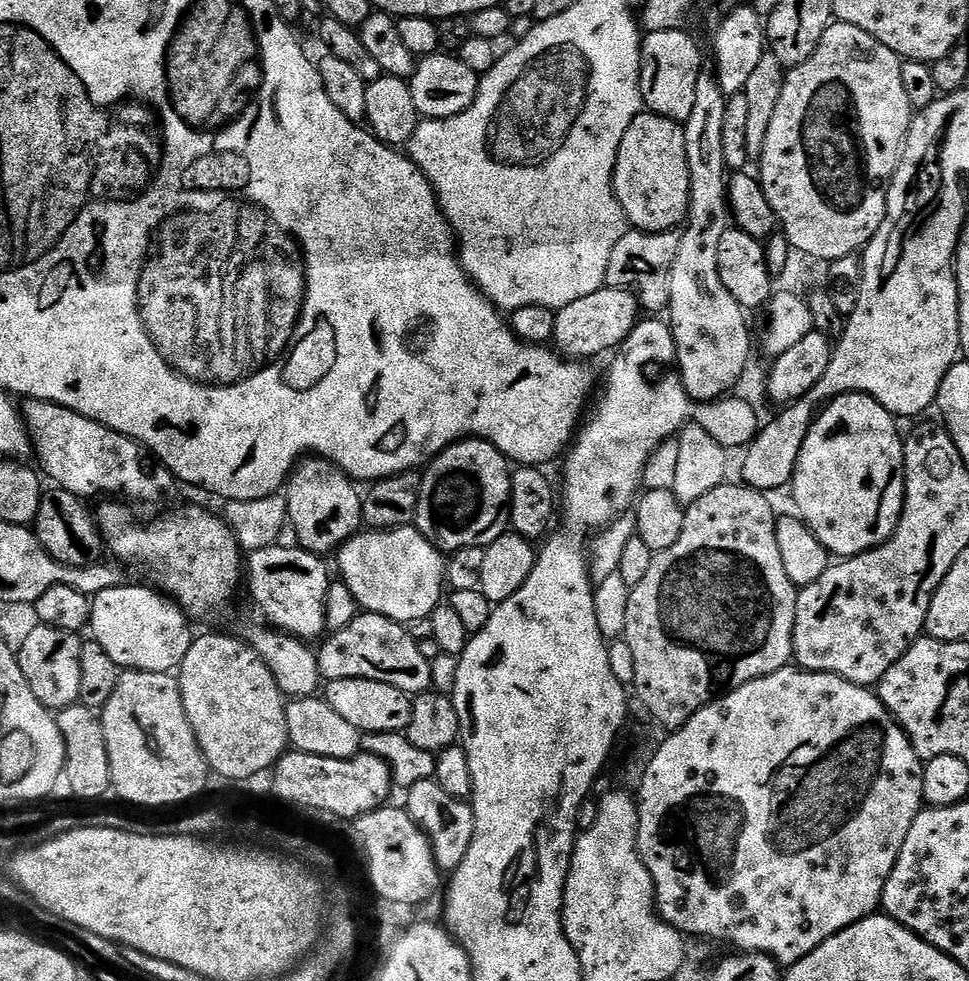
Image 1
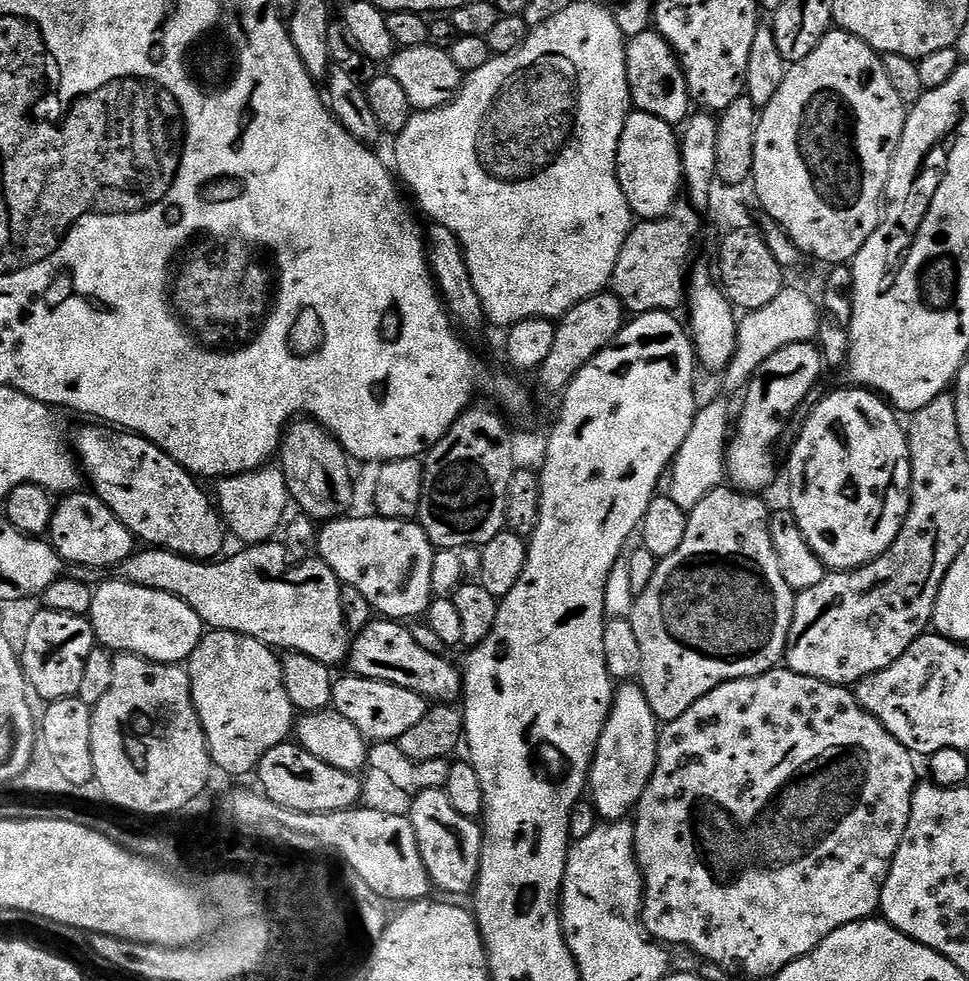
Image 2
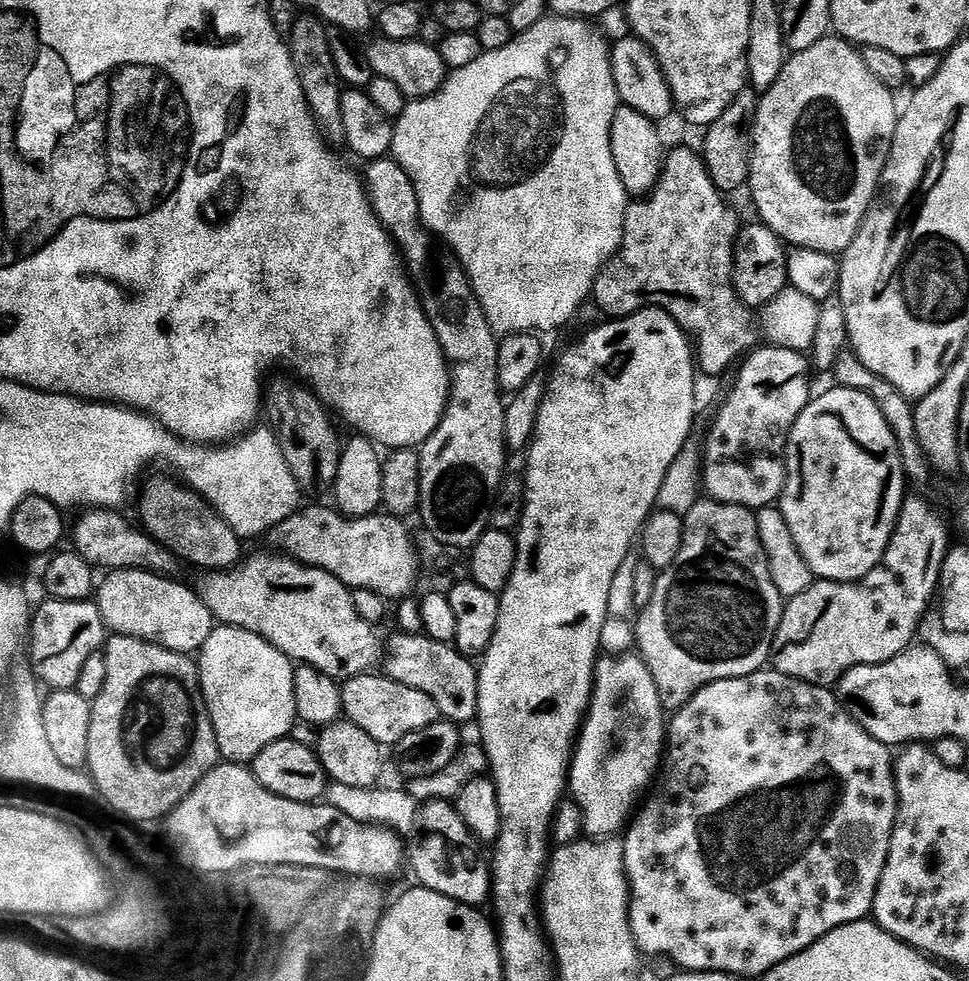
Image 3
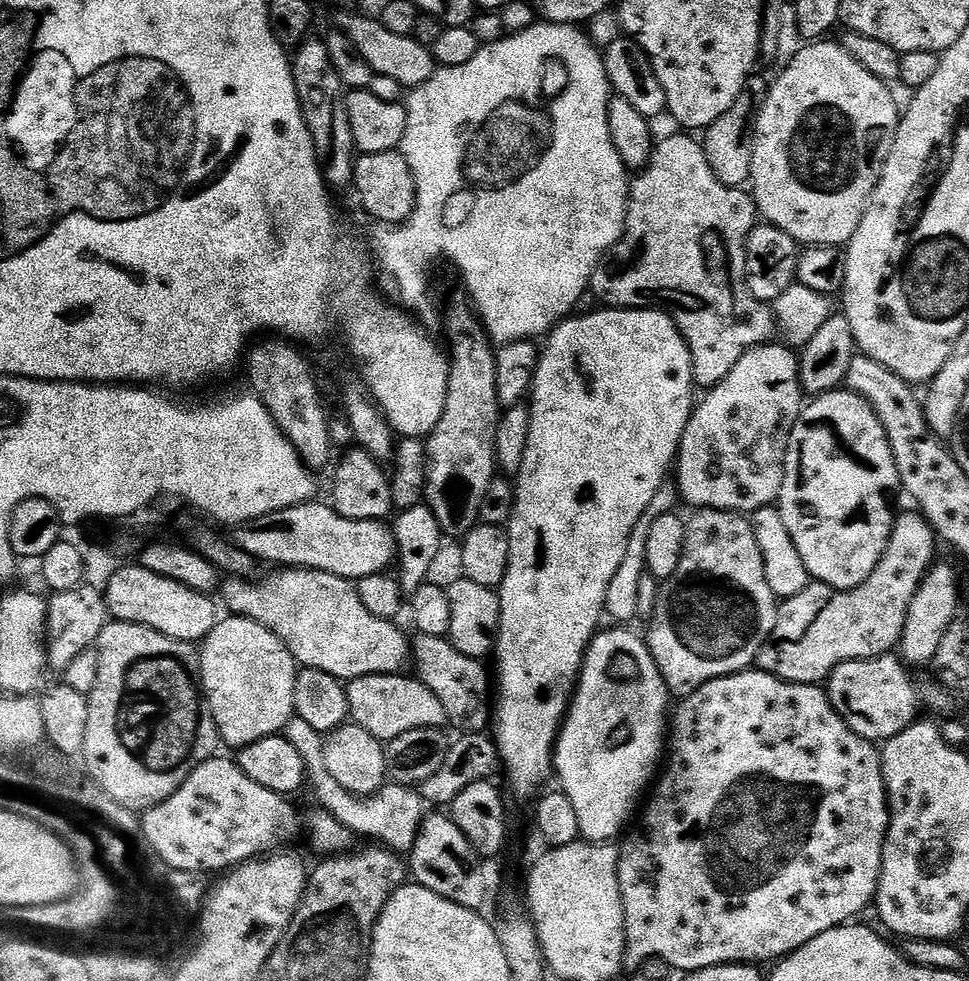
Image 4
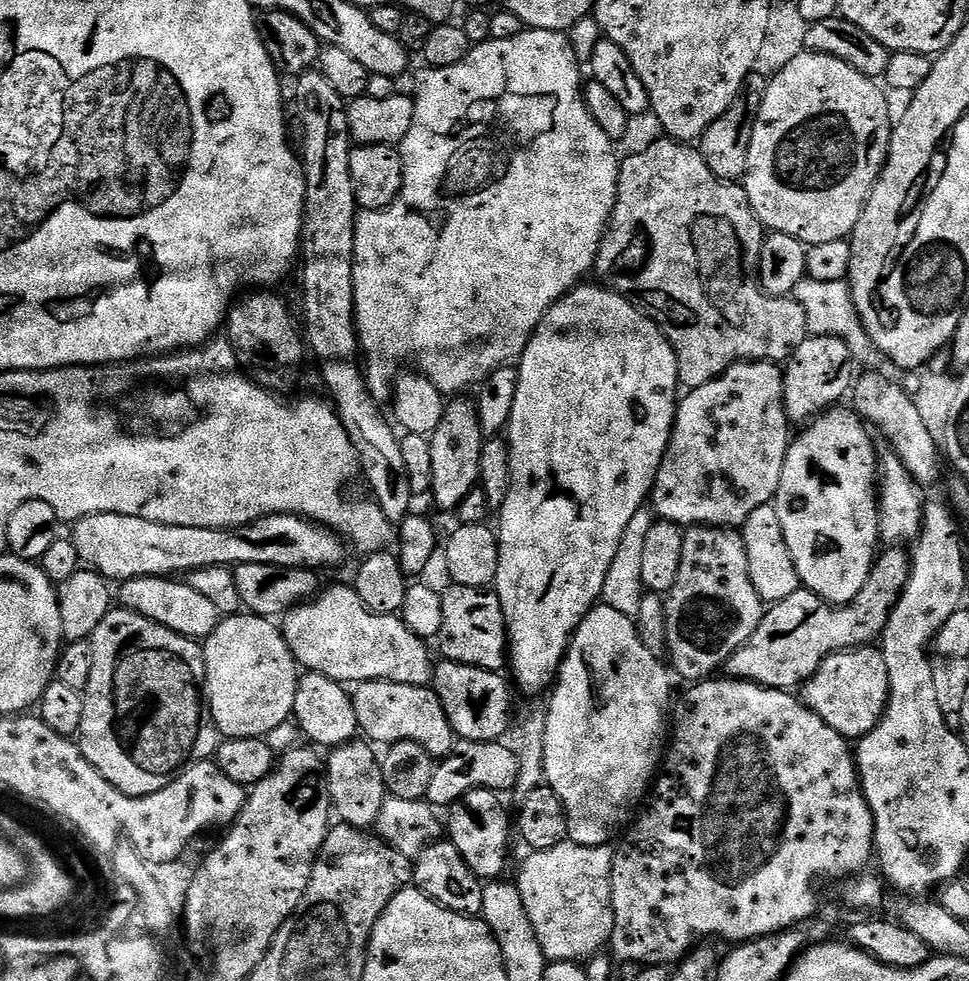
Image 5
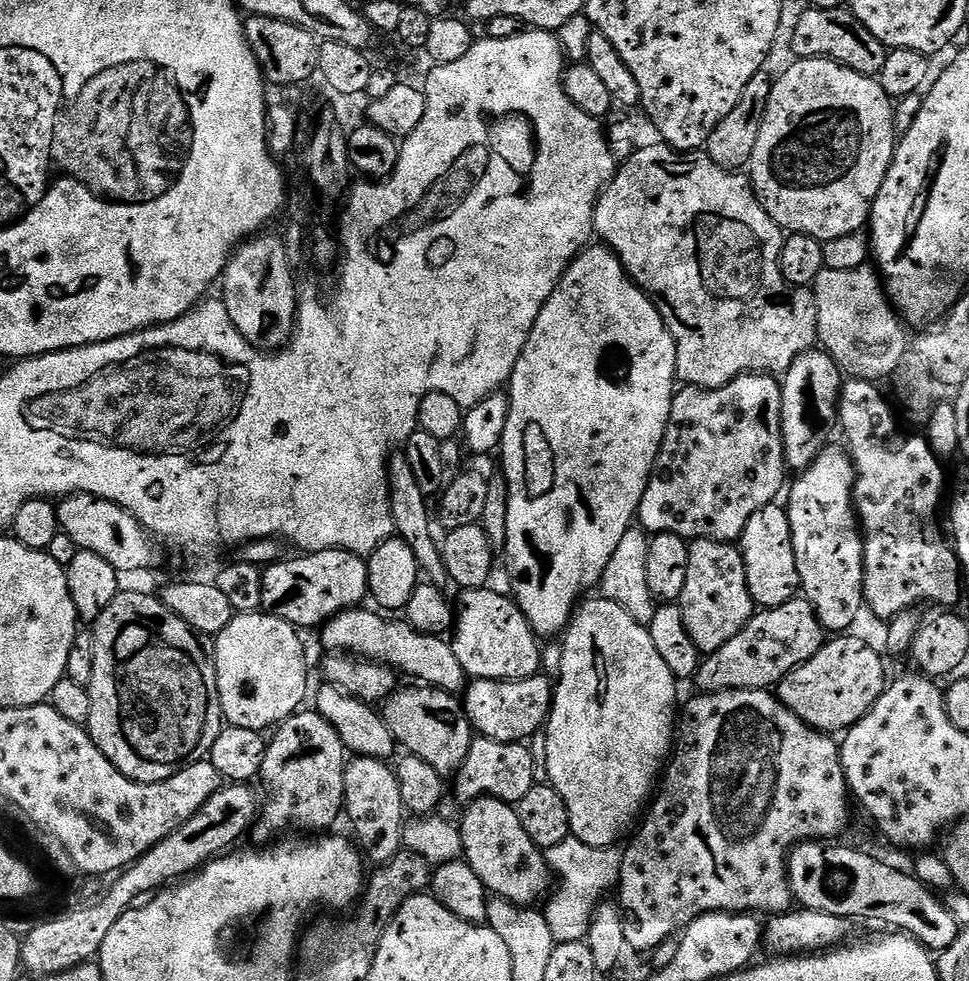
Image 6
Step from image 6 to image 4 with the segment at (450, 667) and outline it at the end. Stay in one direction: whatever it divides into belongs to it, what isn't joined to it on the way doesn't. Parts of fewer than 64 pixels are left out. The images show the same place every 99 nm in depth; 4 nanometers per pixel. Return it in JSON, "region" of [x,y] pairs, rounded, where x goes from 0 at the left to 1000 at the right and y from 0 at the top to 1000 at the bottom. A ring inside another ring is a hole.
{"region":[[[293,579],[292,581],[285,581],[282,587],[277,587],[273,591],[268,591],[265,595],[260,595],[257,590],[245,591],[243,589],[235,589],[230,592],[229,604],[231,603],[231,616],[236,621],[234,622],[240,628],[253,628],[256,632],[266,634],[270,638],[275,638],[275,642],[279,642],[292,654],[293,660],[299,663],[299,667],[305,672],[307,678],[315,681],[323,681],[324,683],[332,683],[336,687],[344,689],[346,693],[358,695],[360,693],[368,693],[372,690],[388,689],[388,688],[408,688],[412,686],[417,677],[420,678],[424,670],[424,655],[422,649],[411,640],[406,633],[387,630],[382,626],[378,618],[374,618],[373,611],[369,610],[368,601],[364,592],[354,591],[351,587],[345,585],[336,585],[329,583],[323,579]]]}

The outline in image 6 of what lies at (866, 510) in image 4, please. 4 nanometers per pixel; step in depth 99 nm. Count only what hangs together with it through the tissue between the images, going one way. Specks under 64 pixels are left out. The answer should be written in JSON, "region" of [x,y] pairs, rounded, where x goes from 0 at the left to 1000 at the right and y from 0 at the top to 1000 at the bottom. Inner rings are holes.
{"region":[[[851,455],[833,478],[822,484],[812,498],[811,517],[815,528],[815,544],[819,552],[819,569],[824,573],[824,585],[829,611],[835,612],[842,622],[851,645],[871,646],[893,623],[892,614],[892,548],[883,529],[879,513],[879,496],[883,494],[883,475],[870,456]]]}

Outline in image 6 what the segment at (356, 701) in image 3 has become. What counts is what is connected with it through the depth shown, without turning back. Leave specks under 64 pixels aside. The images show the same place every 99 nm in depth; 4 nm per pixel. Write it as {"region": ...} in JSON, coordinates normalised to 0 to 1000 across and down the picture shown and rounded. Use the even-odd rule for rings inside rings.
{"region":[[[429,699],[405,706],[394,718],[394,729],[402,748],[418,768],[436,773],[459,793],[470,792],[481,777],[489,753],[489,743],[479,726],[478,717],[467,706],[449,699]]]}

